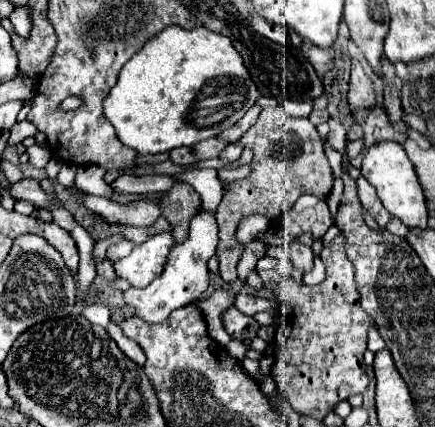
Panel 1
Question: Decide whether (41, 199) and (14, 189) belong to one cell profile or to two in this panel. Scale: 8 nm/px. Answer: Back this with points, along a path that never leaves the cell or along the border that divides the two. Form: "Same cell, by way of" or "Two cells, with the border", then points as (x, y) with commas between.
Same cell, by way of (28, 194)

